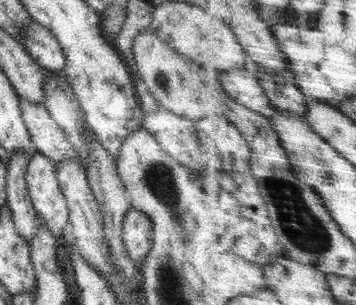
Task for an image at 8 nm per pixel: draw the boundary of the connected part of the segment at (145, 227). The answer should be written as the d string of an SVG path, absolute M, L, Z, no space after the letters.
M130 209L122 223L122 240L128 258L134 263L142 260L152 250L154 223L140 210Z

